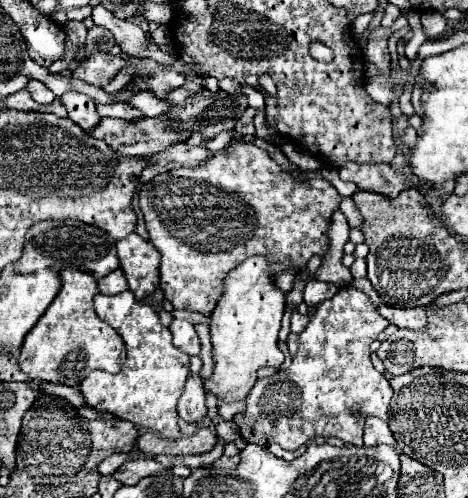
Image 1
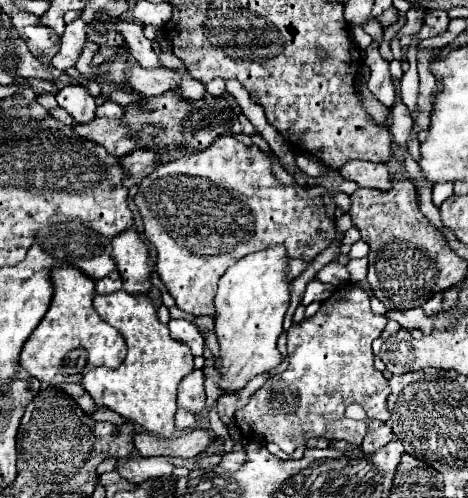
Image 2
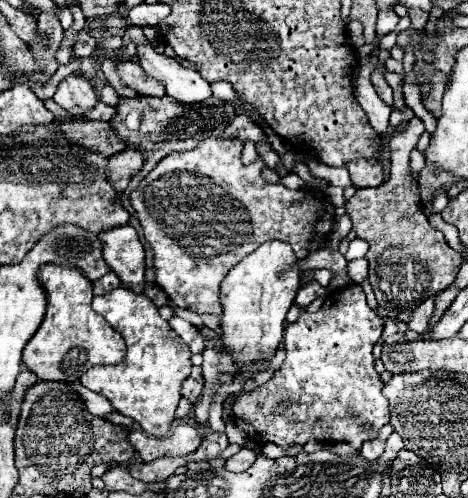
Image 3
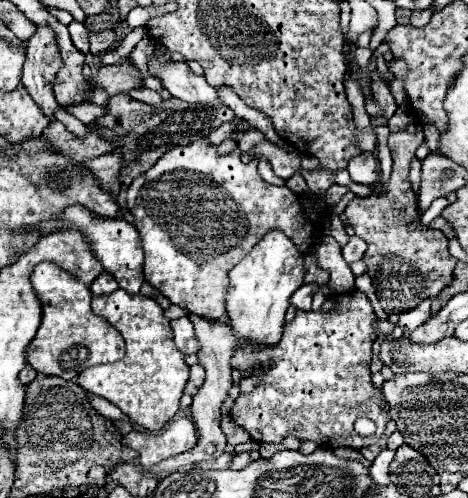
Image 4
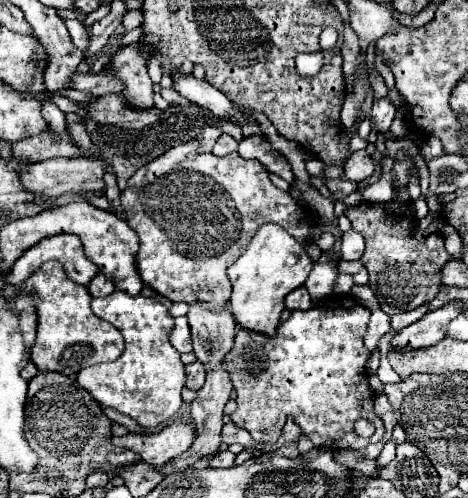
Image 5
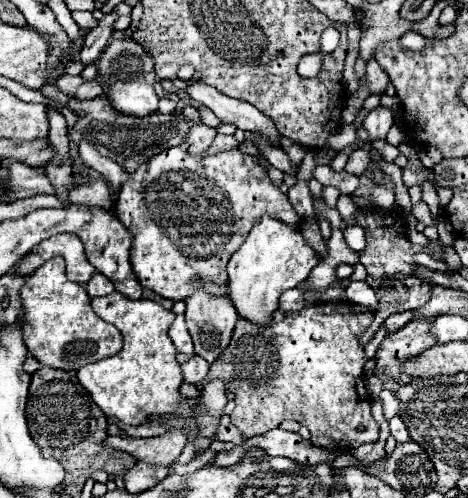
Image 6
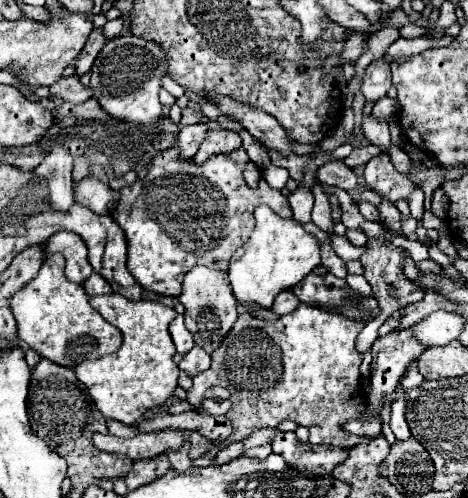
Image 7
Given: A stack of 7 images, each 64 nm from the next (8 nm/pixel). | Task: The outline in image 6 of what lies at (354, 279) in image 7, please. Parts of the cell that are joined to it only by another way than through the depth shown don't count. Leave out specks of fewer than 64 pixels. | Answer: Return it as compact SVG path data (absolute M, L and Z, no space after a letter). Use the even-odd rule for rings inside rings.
M350 280L346 292L348 292L348 298L352 302L368 304L374 310L378 310L378 298L376 298L376 294L372 294L372 288L364 280Z

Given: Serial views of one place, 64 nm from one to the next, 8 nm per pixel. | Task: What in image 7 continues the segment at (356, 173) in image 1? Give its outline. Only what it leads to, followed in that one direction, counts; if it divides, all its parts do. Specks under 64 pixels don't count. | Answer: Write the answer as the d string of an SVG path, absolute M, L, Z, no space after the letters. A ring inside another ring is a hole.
M368 144L368 146L358 146L358 148L352 150L350 156L344 158L344 164L346 164L346 166L364 166L368 160L372 160L372 158L378 156L378 154L380 154L380 148L376 148L376 146L372 146L372 144Z

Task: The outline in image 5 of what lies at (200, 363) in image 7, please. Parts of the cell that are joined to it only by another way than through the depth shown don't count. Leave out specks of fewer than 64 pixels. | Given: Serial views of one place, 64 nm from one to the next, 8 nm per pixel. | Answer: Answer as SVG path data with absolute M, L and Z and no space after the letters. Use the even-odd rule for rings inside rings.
M198 360L194 364L188 364L186 366L186 386L192 388L192 390L198 390L202 384L204 384L204 364L200 364Z

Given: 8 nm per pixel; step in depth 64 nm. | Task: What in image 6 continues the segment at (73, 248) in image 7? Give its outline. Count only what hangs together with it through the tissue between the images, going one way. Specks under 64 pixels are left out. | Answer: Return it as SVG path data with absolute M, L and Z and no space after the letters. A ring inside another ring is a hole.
M56 234L44 242L40 242L18 266L18 272L28 276L36 268L40 268L52 256L62 256L66 260L66 276L72 282L86 284L96 268L86 260L86 252L82 240L76 234Z

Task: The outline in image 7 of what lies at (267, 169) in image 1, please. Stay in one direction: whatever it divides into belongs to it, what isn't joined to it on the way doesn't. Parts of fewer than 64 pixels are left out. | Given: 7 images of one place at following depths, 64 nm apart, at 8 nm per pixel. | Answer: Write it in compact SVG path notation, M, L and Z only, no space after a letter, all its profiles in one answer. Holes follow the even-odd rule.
M168 148L164 152L158 152L144 178L120 190L120 202L112 212L112 218L126 234L128 270L142 284L142 288L166 296L180 296L182 278L192 266L204 264L208 268L226 270L232 254L248 240L254 228L252 212L260 204L268 204L276 214L284 218L292 216L286 196L282 196L280 190L270 188L264 178L260 180L260 186L256 190L250 190L246 186L242 170L248 160L250 158L246 150L238 148L230 156L212 156L204 166L194 166L192 162L178 156L178 148Z

